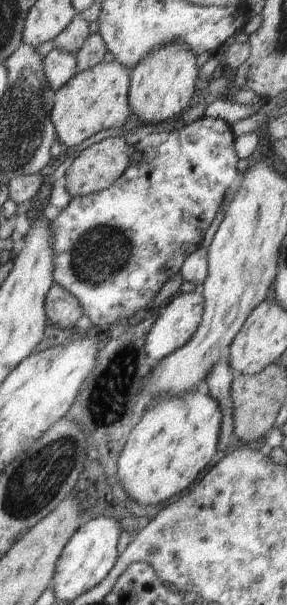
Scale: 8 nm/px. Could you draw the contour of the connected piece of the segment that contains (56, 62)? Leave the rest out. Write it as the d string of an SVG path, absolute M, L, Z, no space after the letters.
M53 49L43 57L43 70L49 86L56 92L78 73L77 56L67 50Z

